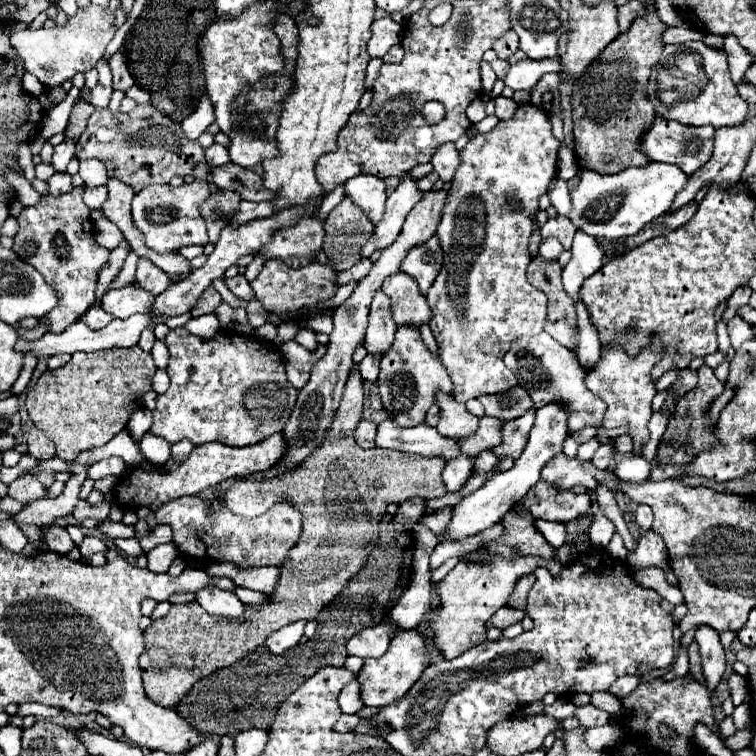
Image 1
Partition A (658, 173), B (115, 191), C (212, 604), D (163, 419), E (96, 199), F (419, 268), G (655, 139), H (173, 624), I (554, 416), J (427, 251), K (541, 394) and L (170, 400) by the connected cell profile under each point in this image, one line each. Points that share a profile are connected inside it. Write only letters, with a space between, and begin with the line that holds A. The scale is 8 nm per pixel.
A
B
C
D L
E
F J
G
H
I
K

